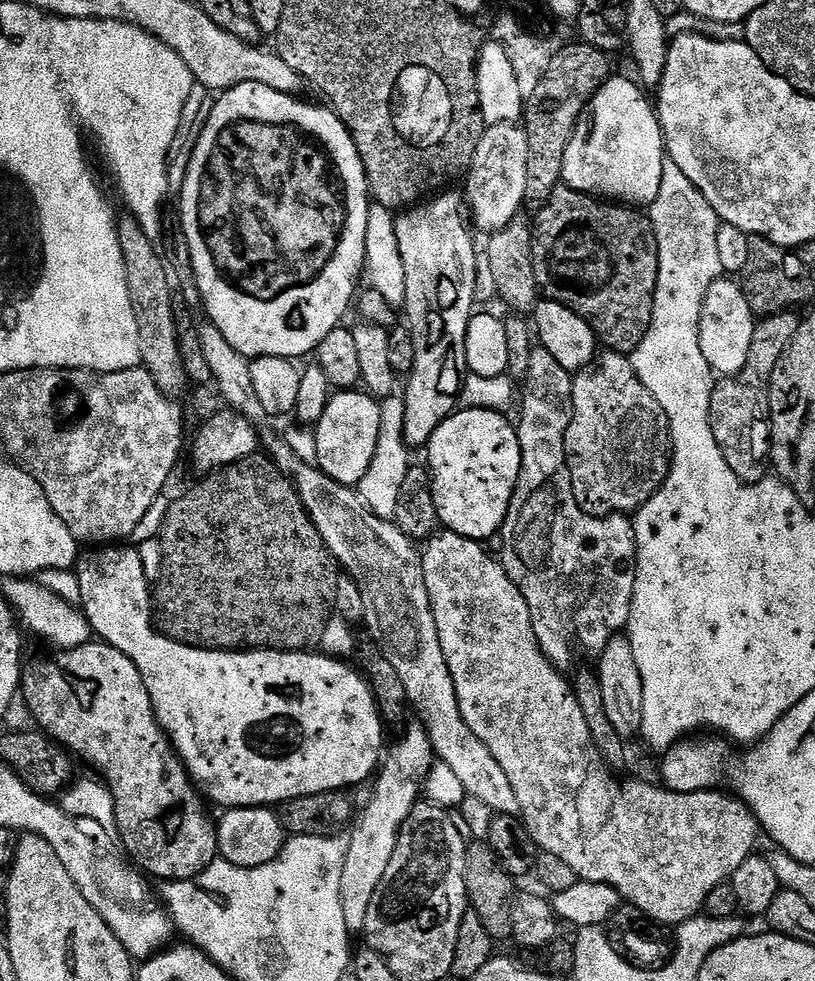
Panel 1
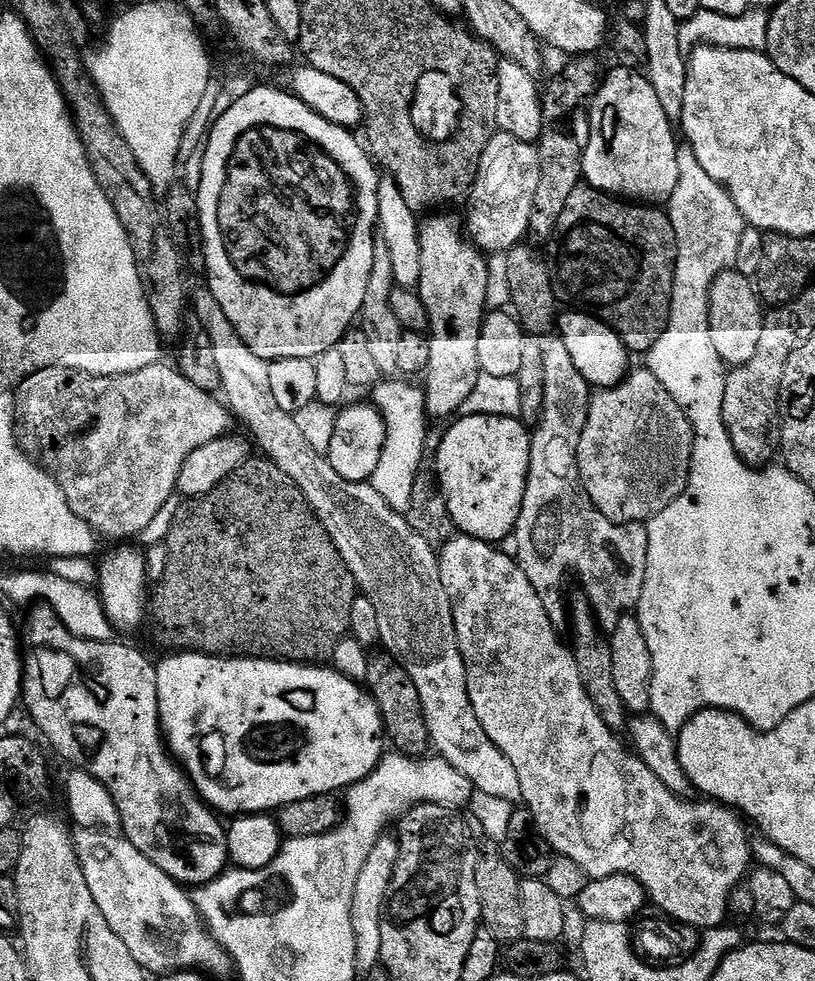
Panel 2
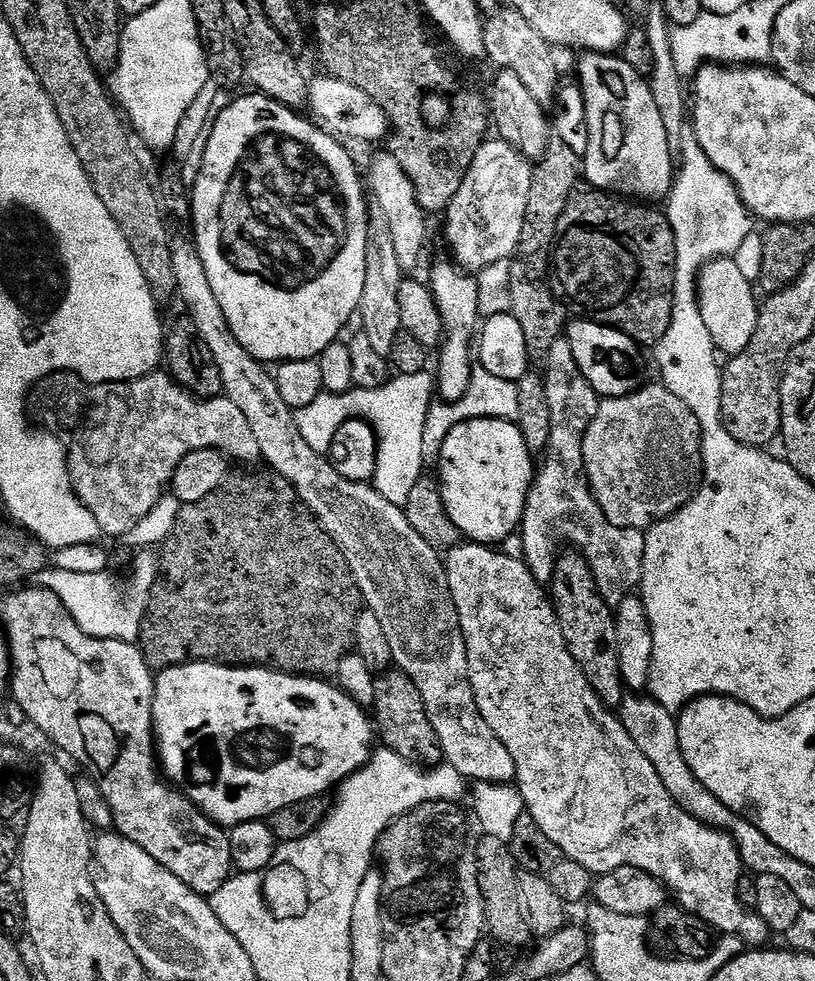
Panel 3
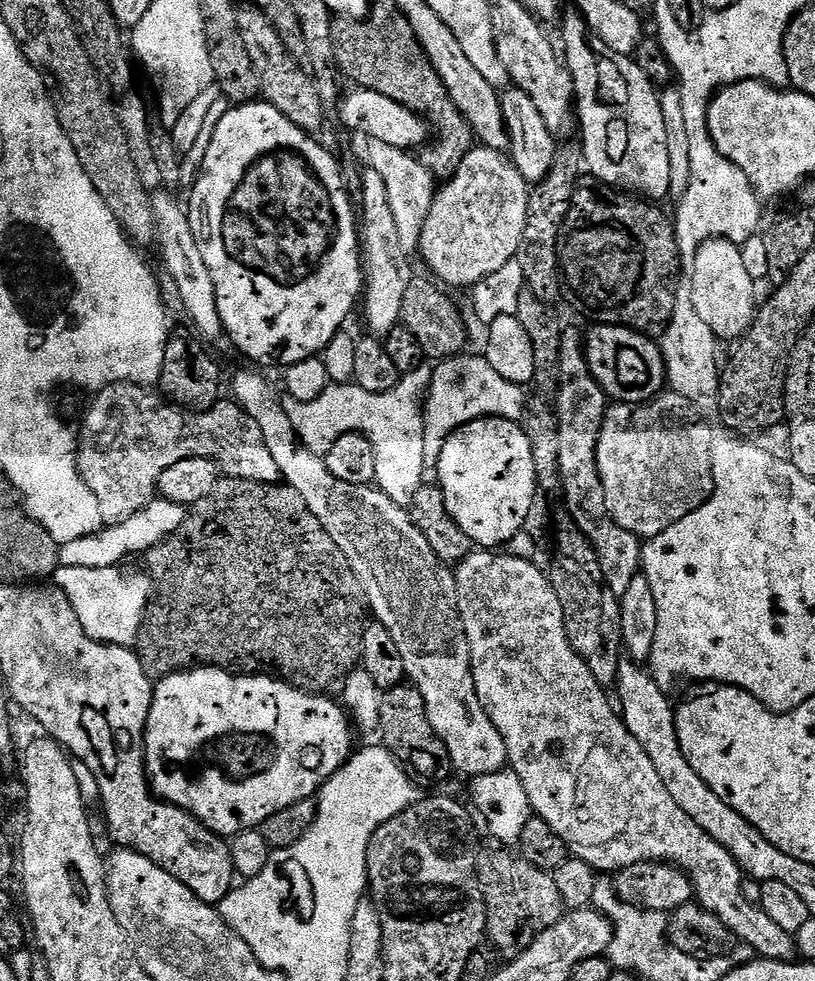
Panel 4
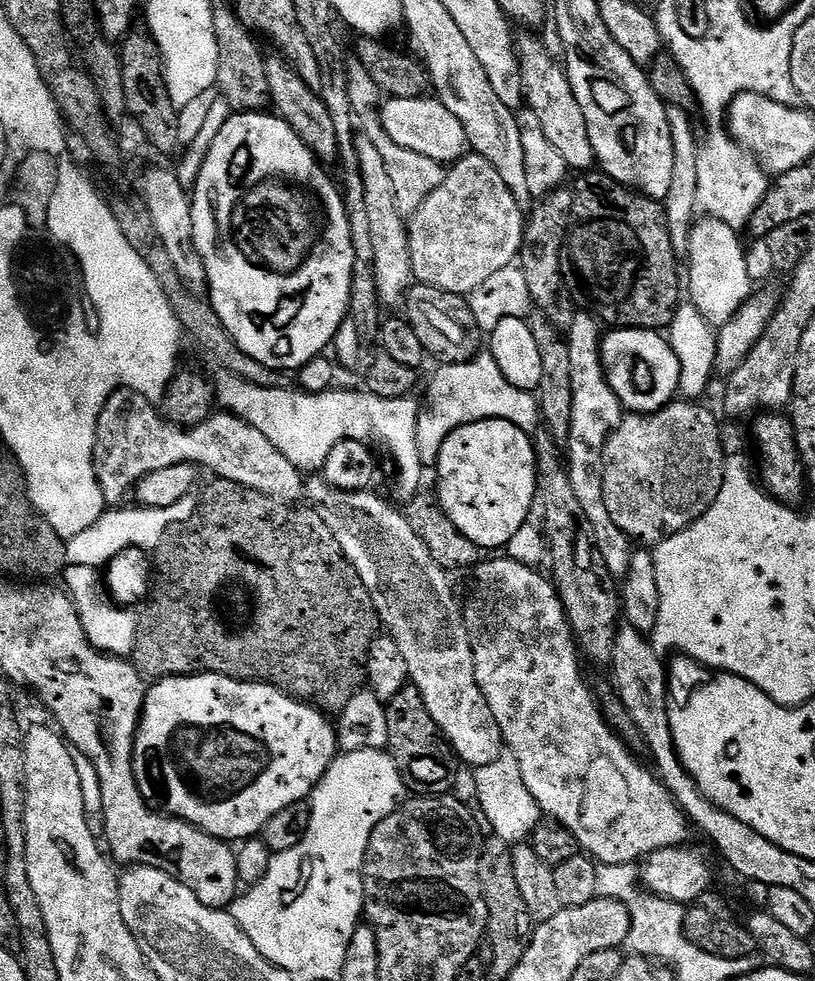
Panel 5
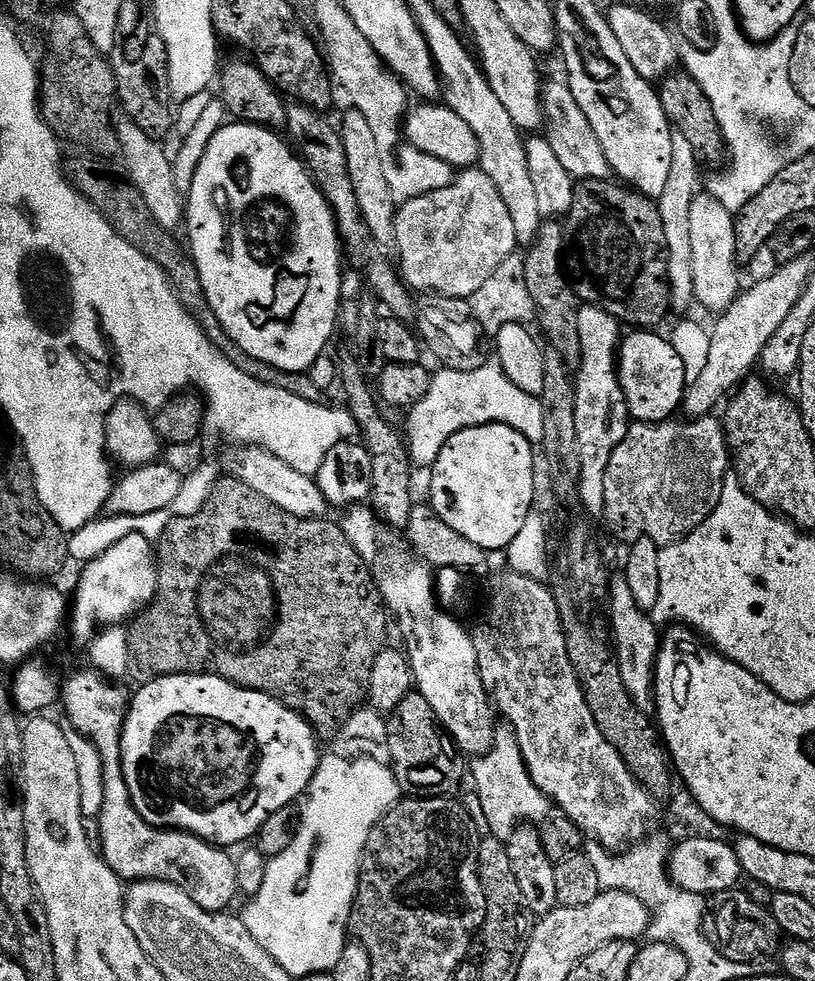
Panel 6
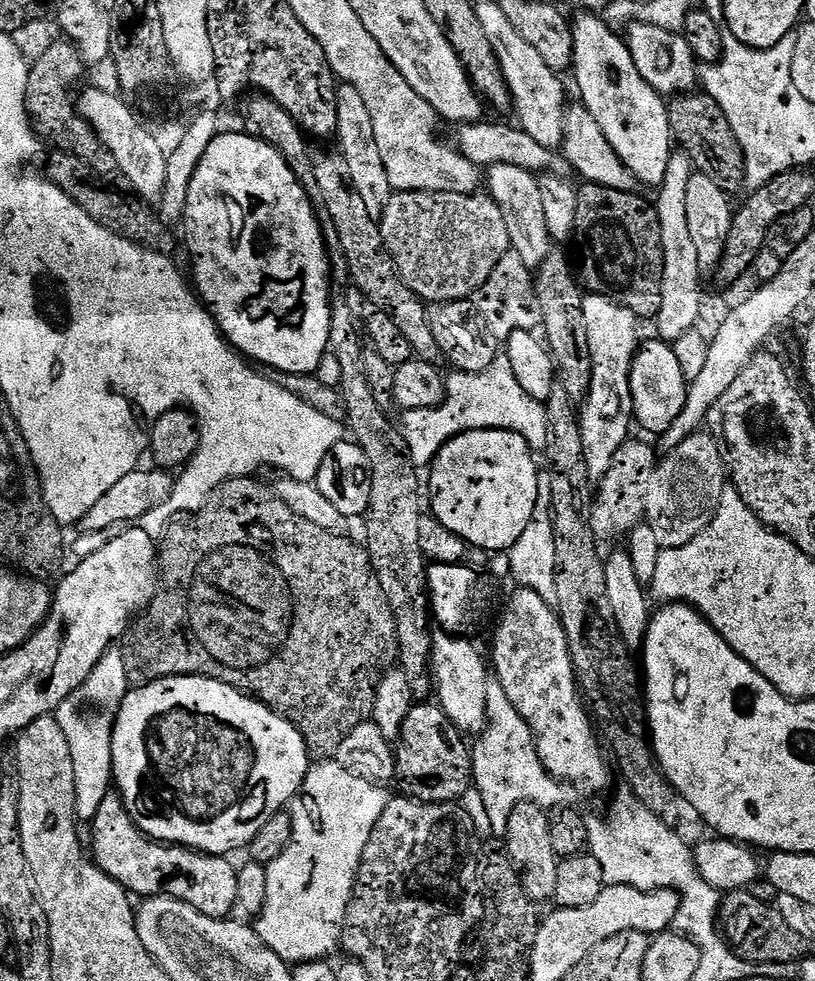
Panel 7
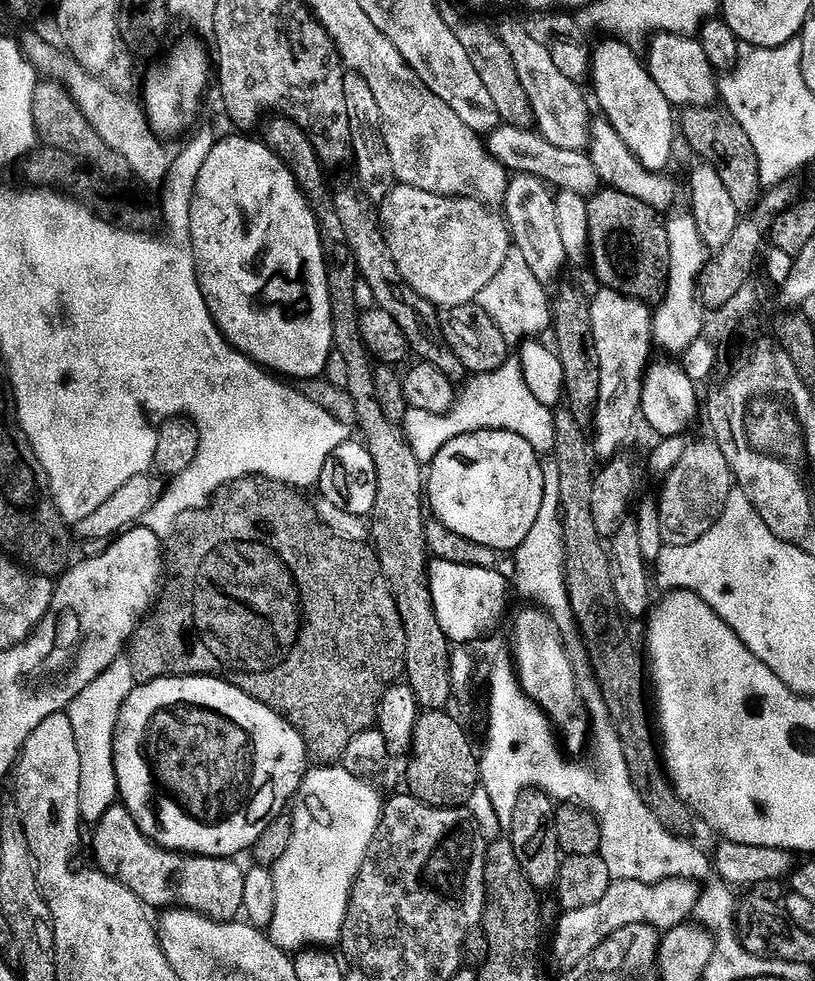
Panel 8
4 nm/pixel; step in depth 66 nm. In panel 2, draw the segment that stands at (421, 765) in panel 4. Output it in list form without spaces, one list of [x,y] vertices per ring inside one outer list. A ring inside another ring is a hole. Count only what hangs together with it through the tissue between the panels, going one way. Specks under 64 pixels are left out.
[[[387,654],[373,655],[368,661],[368,677],[366,688],[377,704],[380,716],[383,720],[387,739],[397,753],[402,756],[420,758],[429,751],[430,737],[428,724],[424,720],[422,702],[418,698],[418,686],[406,674],[406,670],[393,656]],[[425,751],[425,752],[424,752]]]

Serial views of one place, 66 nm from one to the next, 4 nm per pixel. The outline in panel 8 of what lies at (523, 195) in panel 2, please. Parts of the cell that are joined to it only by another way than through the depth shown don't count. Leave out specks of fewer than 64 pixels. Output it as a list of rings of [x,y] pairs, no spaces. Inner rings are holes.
[[[397,183],[378,204],[378,219],[384,234],[388,253],[392,255],[398,274],[422,298],[426,298],[437,309],[447,310],[454,306],[471,304],[490,283],[490,278],[502,270],[510,251],[510,233],[505,221],[494,216],[491,209],[476,200],[465,200],[458,196],[439,196],[414,186]]]

